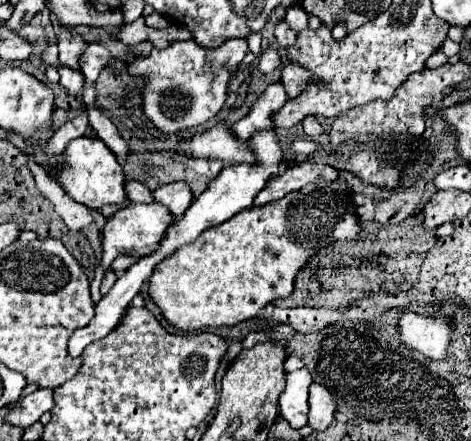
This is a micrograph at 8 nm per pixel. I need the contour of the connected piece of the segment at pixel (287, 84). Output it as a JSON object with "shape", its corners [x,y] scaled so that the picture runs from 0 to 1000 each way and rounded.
{"shape":[[[605,147],[601,161],[597,161],[597,193],[605,197],[609,220],[614,224],[631,220],[648,202],[656,175],[660,175],[656,161],[648,161],[643,152],[635,152],[635,147]]]}

